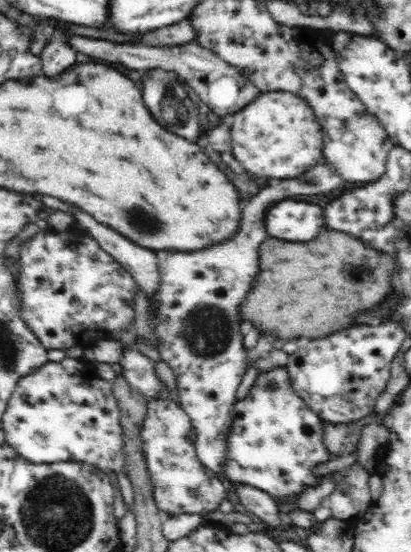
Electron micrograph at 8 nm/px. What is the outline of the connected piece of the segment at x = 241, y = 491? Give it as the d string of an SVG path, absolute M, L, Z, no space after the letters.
M237 484L233 489L247 511L257 515L269 526L281 527L281 510L269 494L244 484Z

